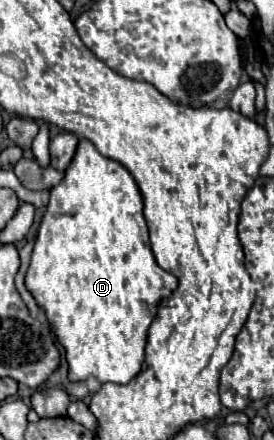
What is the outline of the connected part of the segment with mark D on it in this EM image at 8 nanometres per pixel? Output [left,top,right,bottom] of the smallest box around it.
[25,139,177,385]

